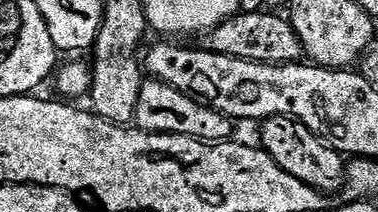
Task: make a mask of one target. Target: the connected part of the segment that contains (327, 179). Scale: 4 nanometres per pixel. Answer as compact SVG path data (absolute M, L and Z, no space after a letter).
M270 115L262 120L263 143L262 150L299 181L305 181L307 185L324 193L338 192L343 186L343 180L347 173L347 163L344 156L330 147L320 135L314 135L304 123L293 119L289 115Z

